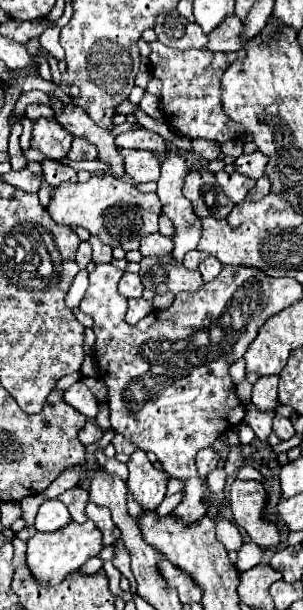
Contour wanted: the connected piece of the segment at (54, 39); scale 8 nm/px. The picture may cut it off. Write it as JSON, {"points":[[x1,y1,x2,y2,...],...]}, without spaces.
{"points":[[55,26,55,28,47,28,39,37,39,42,41,46,47,50,49,54,53,54,57,60,63,60,63,58,65,58,65,52,63,52,63,48,61,48,61,44,59,44,59,28,57,28,57,26]]}

